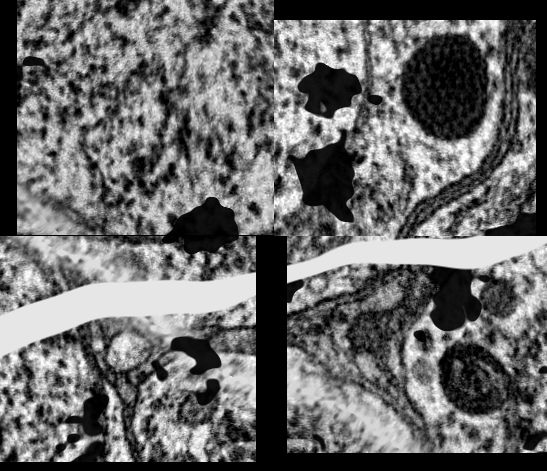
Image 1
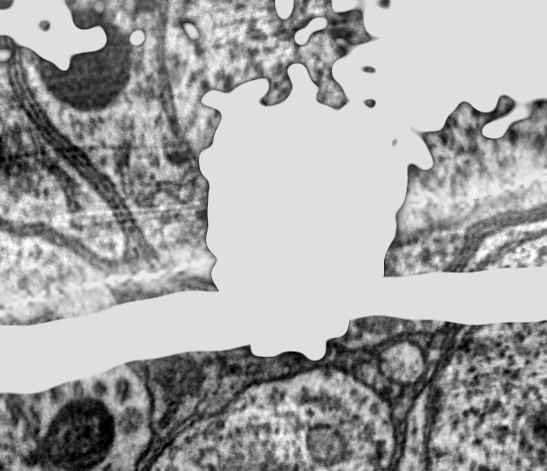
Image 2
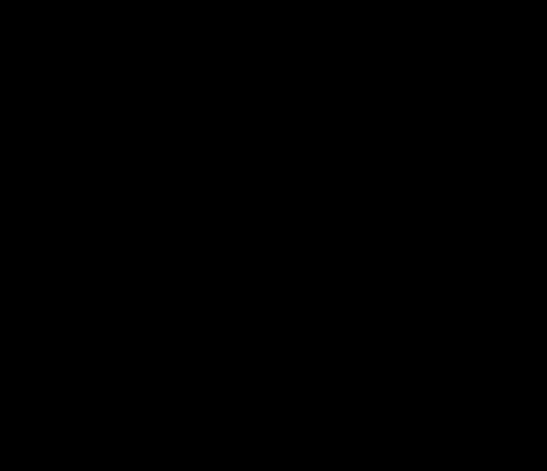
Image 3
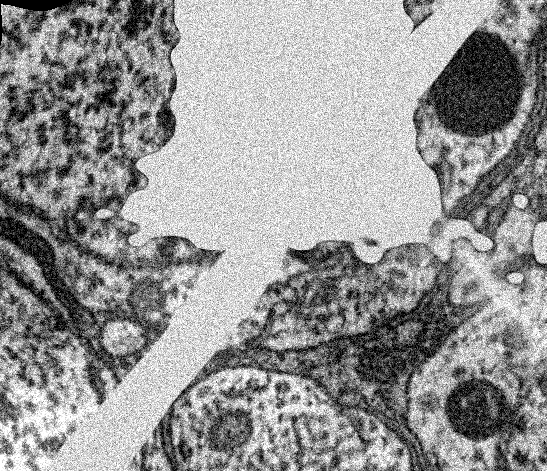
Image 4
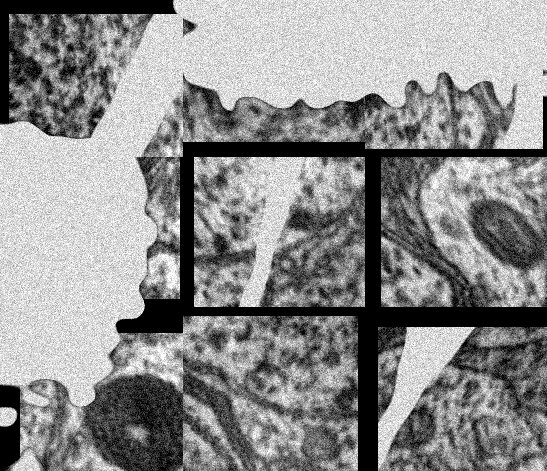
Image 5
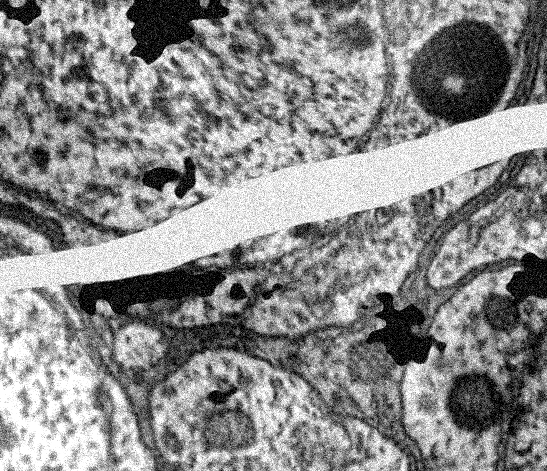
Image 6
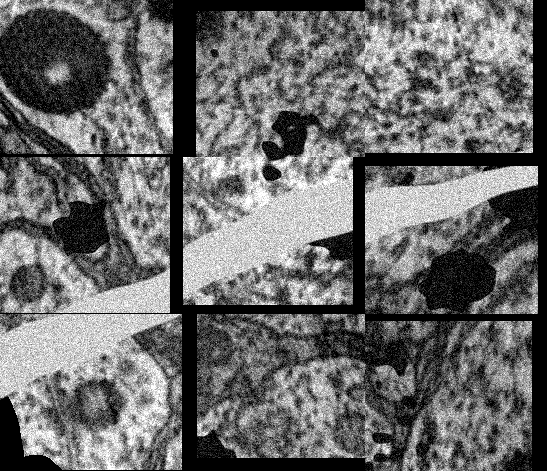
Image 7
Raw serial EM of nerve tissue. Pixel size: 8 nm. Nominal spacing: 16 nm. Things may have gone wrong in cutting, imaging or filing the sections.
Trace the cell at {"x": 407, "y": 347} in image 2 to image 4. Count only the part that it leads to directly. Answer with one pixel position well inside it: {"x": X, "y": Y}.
{"x": 123, "y": 337}

